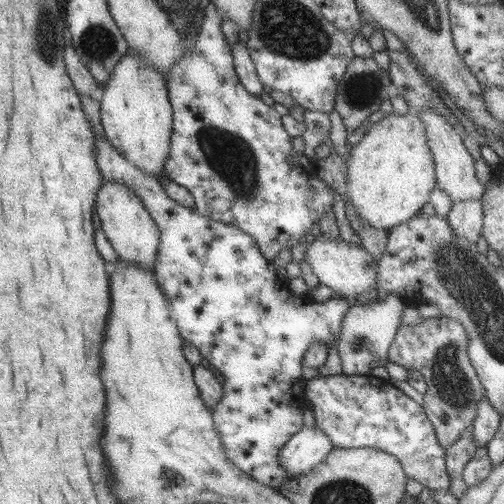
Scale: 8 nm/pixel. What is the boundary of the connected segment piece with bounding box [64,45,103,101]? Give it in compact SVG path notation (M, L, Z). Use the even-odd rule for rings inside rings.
M67 45L64 50L64 62L75 89L81 94L100 101L103 95L102 86L97 84L89 70L83 66L72 45Z

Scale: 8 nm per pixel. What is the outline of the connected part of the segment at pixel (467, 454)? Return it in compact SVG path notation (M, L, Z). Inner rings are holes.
M469 426L469 429L448 448L448 452L445 455L446 471L448 471L450 481L452 481L450 490L447 492L456 497L456 499L460 499L468 491L462 474L466 464L474 457L476 450L479 448L475 443L474 437L472 426Z

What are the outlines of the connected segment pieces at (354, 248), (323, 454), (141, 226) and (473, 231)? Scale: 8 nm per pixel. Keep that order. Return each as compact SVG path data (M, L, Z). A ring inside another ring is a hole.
M314 234L307 239L307 251L304 253L304 264L312 267L319 278L319 284L325 284L336 292L337 296L360 296L377 286L379 267L371 254L361 245L346 242L341 237L328 238Z
M317 426L304 427L281 446L280 467L292 478L304 475L324 462L333 448L330 437Z
M104 180L95 201L102 230L114 247L119 260L153 272L160 246L160 231L140 197L121 182Z
M472 199L452 204L446 219L456 236L477 243L483 227L483 214L484 209L480 199Z

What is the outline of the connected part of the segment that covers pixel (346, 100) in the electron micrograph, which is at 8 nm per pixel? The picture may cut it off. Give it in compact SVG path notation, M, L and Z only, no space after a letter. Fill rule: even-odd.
M355 56L344 73L343 80L337 86L334 110L338 112L347 132L354 132L364 121L381 108L384 101L388 101L392 86L389 70L384 70L375 62L374 58Z

